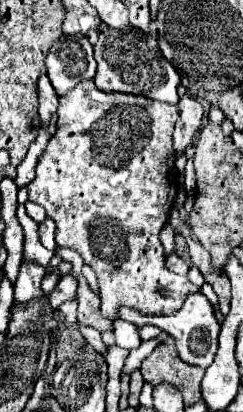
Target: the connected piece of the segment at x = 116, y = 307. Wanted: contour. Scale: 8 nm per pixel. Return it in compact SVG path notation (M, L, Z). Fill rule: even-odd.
M84 80L80 82L76 88L72 88L66 96L60 98L60 106L58 106L58 130L56 134L50 138L44 154L38 160L36 166L36 178L28 184L28 200L40 204L46 208L46 214L56 222L56 244L58 246L66 246L76 250L78 254L82 254L84 262L88 266L92 266L92 270L98 276L98 286L100 286L100 300L102 300L102 314L108 320L118 320L118 312L122 306L134 308L140 314L146 316L156 316L156 314L174 314L180 310L180 306L184 304L184 298L188 292L196 292L198 286L194 286L188 276L180 276L174 274L166 268L166 254L164 254L164 246L158 238L162 226L168 220L168 212L174 204L174 198L178 194L178 174L174 168L174 160L176 154L172 150L172 132L174 132L174 124L180 116L180 108L178 104L168 104L168 102L156 102L150 100L146 96L136 96L136 94L124 94L124 92L102 92L94 86L92 80Z

